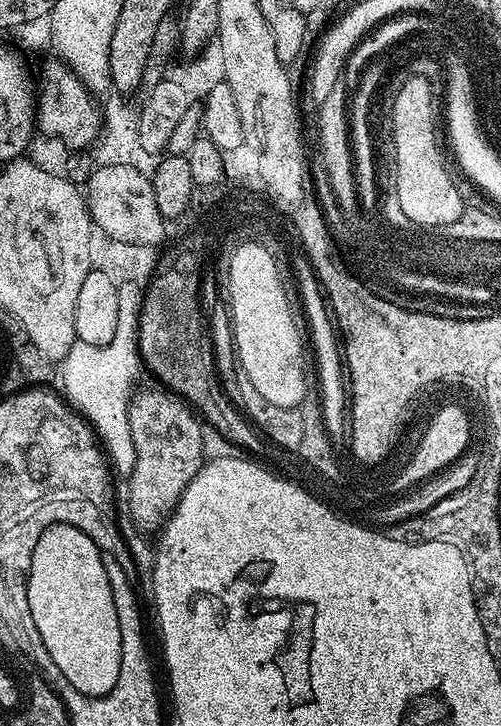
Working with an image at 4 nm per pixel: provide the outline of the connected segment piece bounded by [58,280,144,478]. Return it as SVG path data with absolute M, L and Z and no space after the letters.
M119 281L118 327L114 330L114 339L106 342L106 346L90 346L90 342L77 340L74 346L70 346L68 357L58 364L67 403L92 425L115 475L121 478L132 475L136 461L128 404L132 401L132 393L138 388L136 379L142 373L140 307L143 301L144 288L137 281Z

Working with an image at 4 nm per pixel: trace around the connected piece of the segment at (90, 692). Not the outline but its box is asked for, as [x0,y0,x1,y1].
[28,524,121,696]

